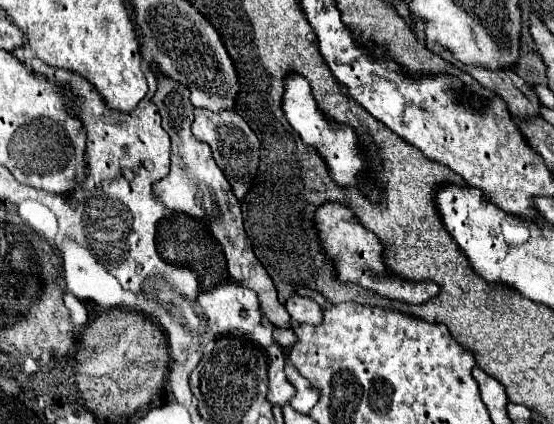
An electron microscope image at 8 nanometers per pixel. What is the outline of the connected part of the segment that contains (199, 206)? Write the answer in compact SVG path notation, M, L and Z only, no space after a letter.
M157 74L157 80L159 80L159 88L153 96L153 102L159 108L159 114L163 118L163 128L167 130L167 134L171 138L171 172L161 182L155 184L155 192L159 194L159 198L171 212L183 212L183 214L191 214L195 218L207 220L211 234L217 238L217 242L223 248L229 276L237 284L257 292L259 310L263 312L263 316L267 316L271 320L271 324L291 326L291 318L289 318L285 306L279 304L277 290L275 290L271 278L267 276L265 268L259 264L259 260L255 258L255 254L247 242L247 236L243 230L241 206L239 206L227 178L215 164L213 156L211 156L211 148L207 144L199 142L191 134L193 106L189 102L187 88L183 88L181 84L177 84L161 74Z

